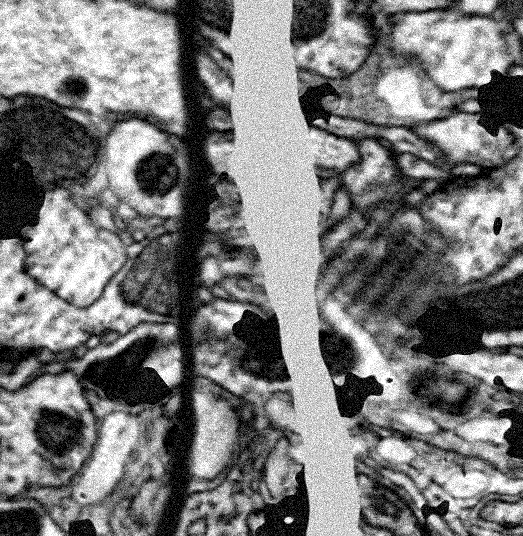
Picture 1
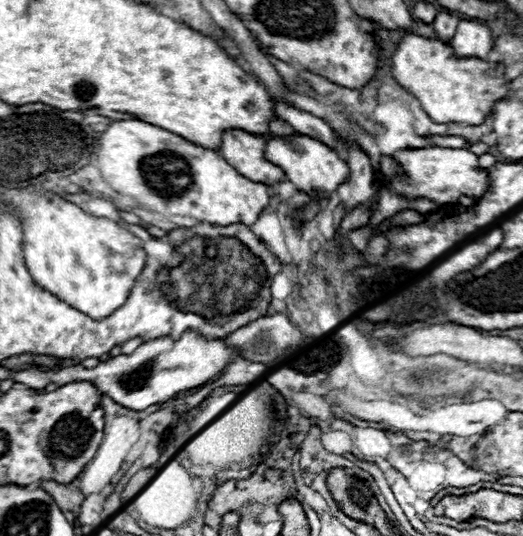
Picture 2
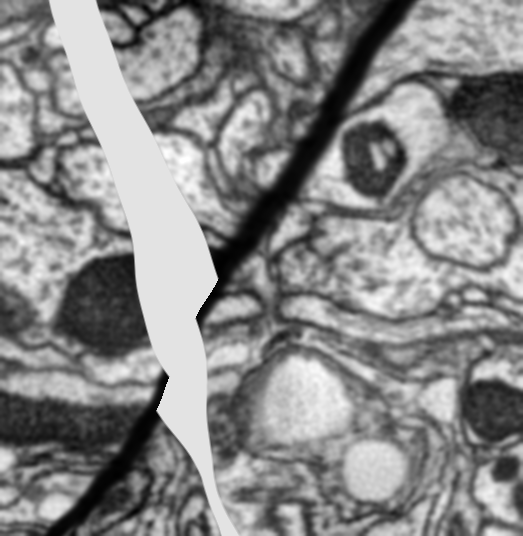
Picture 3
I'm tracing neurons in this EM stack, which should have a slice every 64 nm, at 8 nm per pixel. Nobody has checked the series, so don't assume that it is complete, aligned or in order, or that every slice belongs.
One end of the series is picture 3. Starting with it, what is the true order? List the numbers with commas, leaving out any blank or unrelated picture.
3, 2, 1

